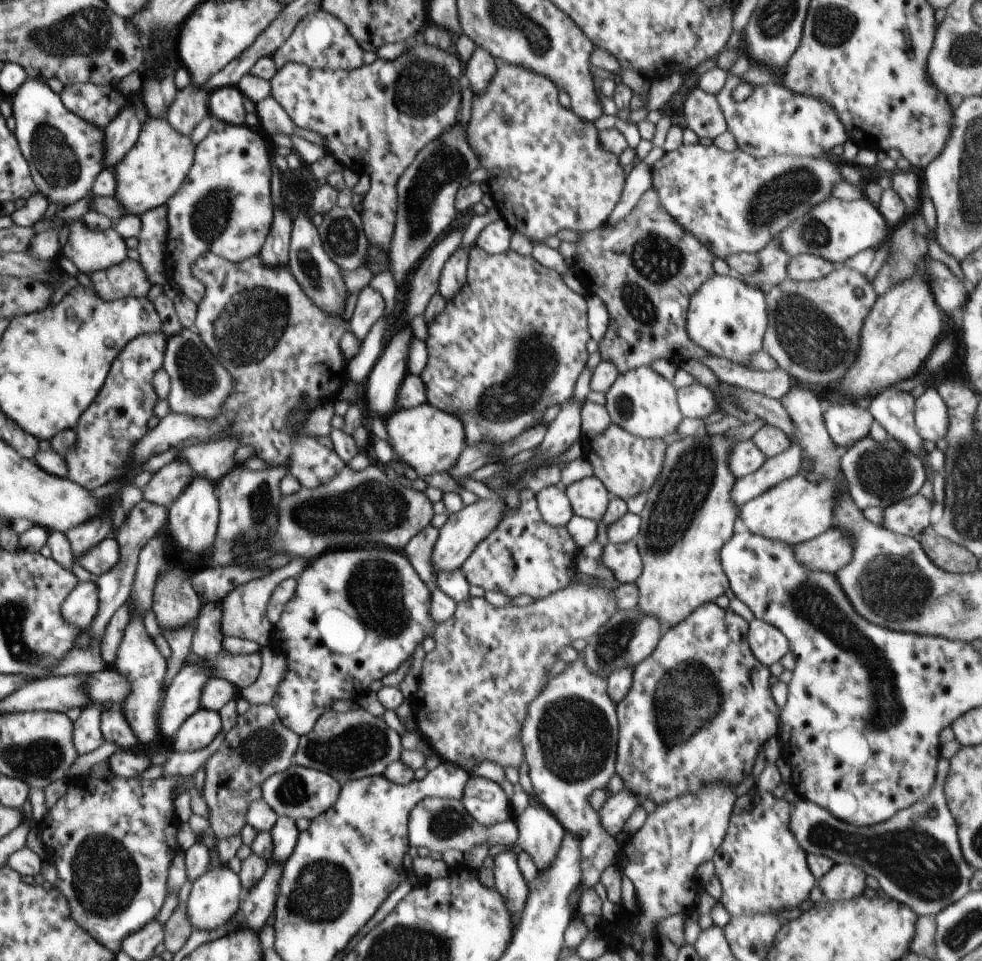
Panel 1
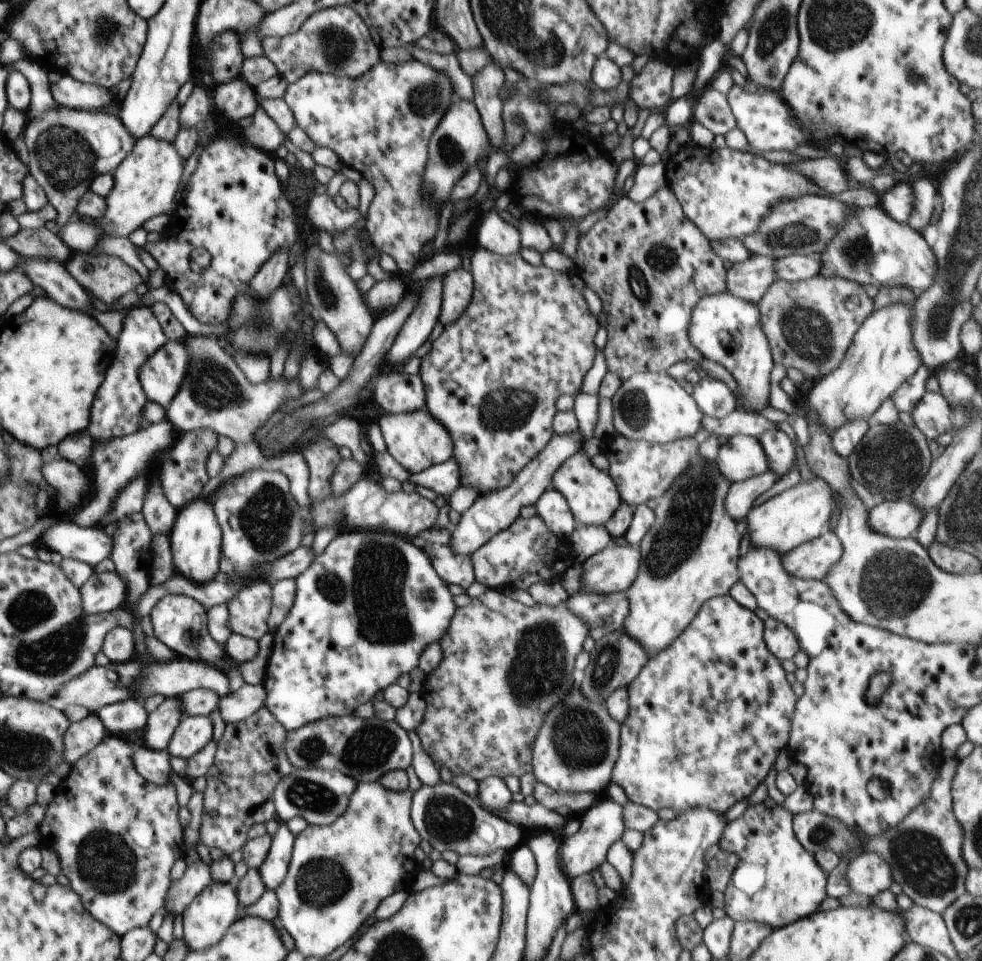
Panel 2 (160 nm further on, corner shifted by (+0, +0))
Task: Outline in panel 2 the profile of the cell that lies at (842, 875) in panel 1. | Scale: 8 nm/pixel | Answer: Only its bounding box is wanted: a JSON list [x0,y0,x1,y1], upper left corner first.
[846,853,894,898]

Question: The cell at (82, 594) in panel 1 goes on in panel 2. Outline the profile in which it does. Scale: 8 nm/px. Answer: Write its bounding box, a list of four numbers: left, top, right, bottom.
[79,570,127,615]

